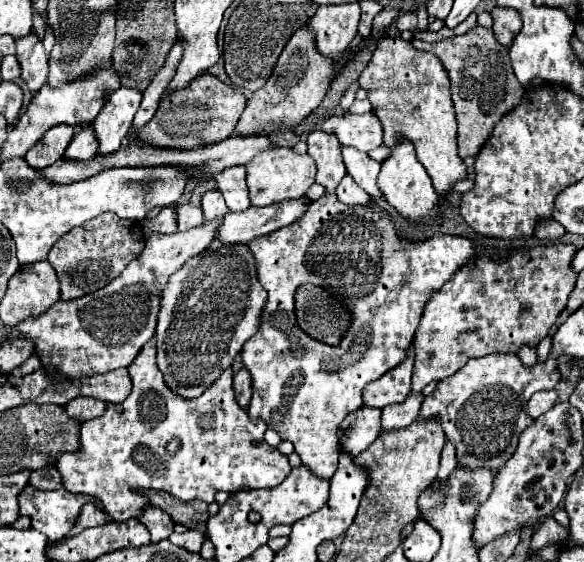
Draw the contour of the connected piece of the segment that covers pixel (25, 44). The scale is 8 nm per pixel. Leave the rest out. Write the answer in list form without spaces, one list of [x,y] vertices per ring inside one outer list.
[[[32,31],[24,37],[18,37],[16,45],[18,45],[16,55],[22,67],[22,77],[26,79],[30,91],[38,91],[38,87],[42,87],[48,77],[48,57],[44,53],[42,41],[38,39],[36,31]]]

